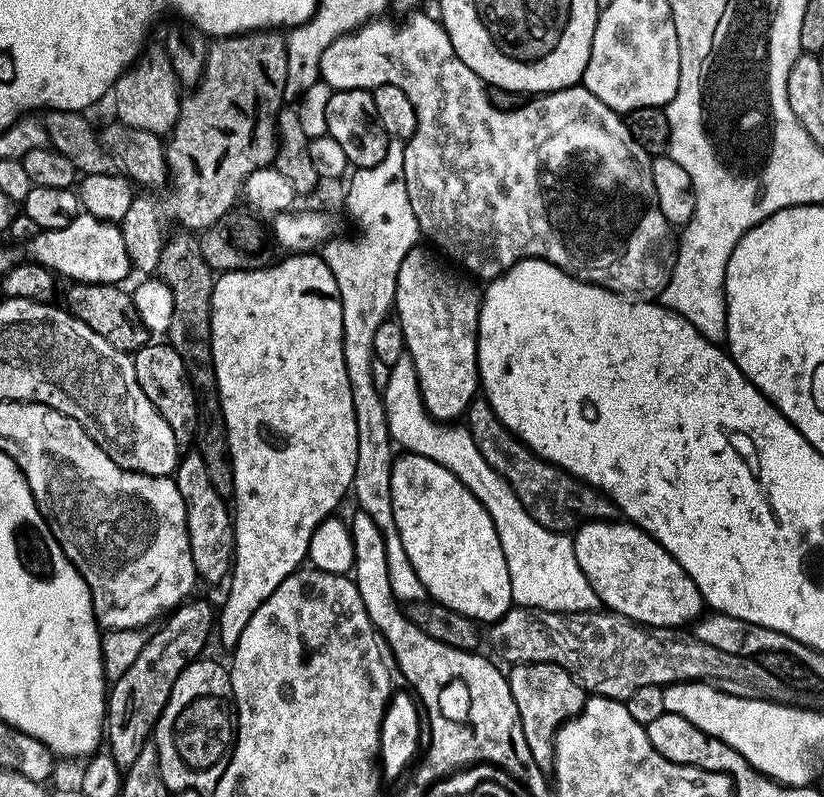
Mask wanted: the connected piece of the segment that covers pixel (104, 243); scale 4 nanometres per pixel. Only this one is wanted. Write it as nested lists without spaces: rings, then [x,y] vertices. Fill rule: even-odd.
[[[87,214],[74,218],[74,222],[70,222],[70,226],[62,226],[62,230],[41,230],[33,240],[27,241],[26,248],[32,251],[33,261],[50,269],[57,277],[65,276],[68,282],[120,286],[124,284],[128,272],[133,271],[132,260],[126,254],[126,242],[122,242],[119,227]]]

